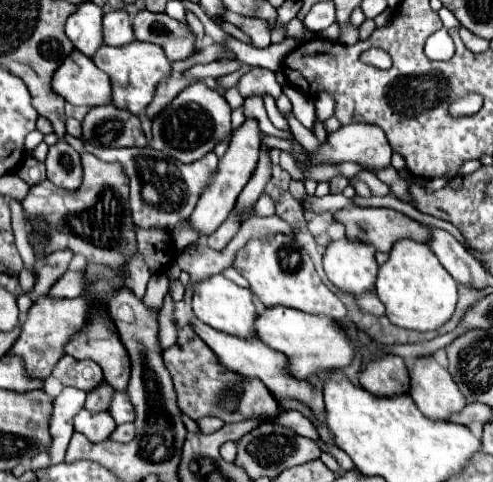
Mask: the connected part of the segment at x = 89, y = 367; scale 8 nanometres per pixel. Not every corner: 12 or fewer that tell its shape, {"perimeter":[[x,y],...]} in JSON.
{"perimeter":[[65,355],[53,369],[63,385],[97,387],[103,373],[91,361]]}

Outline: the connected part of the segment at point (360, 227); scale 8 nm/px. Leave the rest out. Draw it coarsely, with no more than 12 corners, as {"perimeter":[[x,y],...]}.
{"perimeter":[[351,207],[333,217],[347,239],[389,253],[403,237],[429,239],[425,227],[393,209]]}

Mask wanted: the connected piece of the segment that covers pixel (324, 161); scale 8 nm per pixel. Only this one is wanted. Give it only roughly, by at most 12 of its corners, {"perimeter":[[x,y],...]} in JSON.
{"perimeter":[[347,125],[327,135],[313,165],[391,165],[391,145],[377,125]]}

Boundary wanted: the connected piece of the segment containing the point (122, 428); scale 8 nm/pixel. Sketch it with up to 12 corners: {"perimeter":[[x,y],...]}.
{"perimeter":[[131,423],[119,425],[111,433],[111,441],[129,443],[135,437]]}

